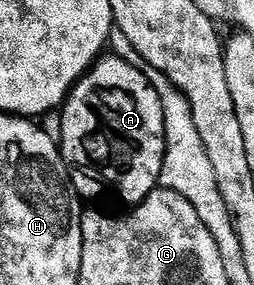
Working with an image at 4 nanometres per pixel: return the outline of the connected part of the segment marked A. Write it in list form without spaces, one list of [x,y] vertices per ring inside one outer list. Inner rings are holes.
[[[99,57],[87,70],[61,107],[60,149],[75,171],[83,170],[98,182],[90,190],[92,197],[111,194],[126,208],[133,208],[150,196],[162,176],[166,159],[164,98],[132,63],[106,57]]]

